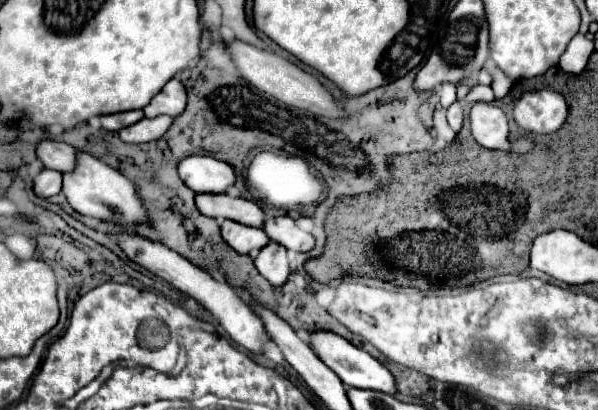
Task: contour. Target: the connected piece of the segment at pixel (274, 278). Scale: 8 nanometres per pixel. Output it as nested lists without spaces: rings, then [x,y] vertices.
[[[268,242],[260,254],[254,260],[258,272],[272,284],[272,286],[282,286],[290,274],[290,264],[288,264],[288,254],[286,248],[276,244],[276,242]]]

